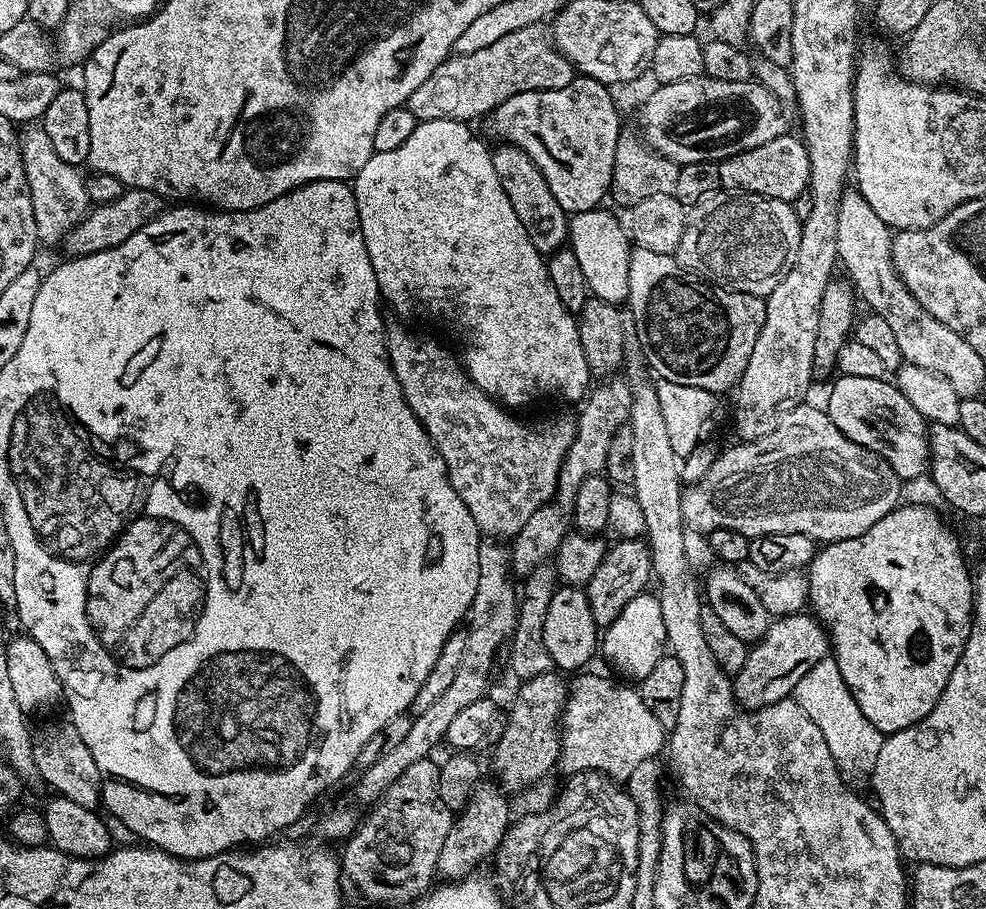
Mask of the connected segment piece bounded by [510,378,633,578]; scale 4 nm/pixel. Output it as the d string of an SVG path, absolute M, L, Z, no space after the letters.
M608 378L597 383L600 385L597 388L595 385L587 393L586 399L583 401L584 409L581 410L580 416L575 417L574 442L570 442L570 450L562 462L555 496L538 510L534 510L534 515L527 520L526 526L522 526L522 530L518 530L518 534L511 537L510 559L513 573L517 577L523 578L530 575L539 564L555 557L556 551L560 549L560 544L570 532L572 507L574 498L578 494L578 486L582 486L582 482L586 482L586 478L603 473L606 466L606 453L610 450L610 438L614 438L616 431L627 425L632 406L633 385L627 384L624 380L612 379L616 378Z

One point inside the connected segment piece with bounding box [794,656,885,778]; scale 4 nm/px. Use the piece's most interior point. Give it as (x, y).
(854, 742)

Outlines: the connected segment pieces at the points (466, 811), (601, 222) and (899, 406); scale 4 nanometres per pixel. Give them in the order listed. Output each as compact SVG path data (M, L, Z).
M495 783L477 784L468 805L453 819L450 834L446 834L446 842L442 842L442 854L438 854L436 871L445 881L458 880L471 873L475 864L480 863L486 856L491 857L500 847L510 827L507 799L509 800L509 797Z
M602 209L571 215L568 244L586 277L589 293L597 300L619 305L629 294L629 254L632 244L627 229L623 229L610 213Z
M841 374L837 375L832 382L832 389L828 392L826 411L834 422L834 426L838 426L838 430L842 430L842 434L846 434L846 438L850 438L850 442L858 442L858 446L876 453L881 461L891 466L898 473L901 481L904 482L908 482L911 476L918 475L923 468L925 471L929 467L929 421L925 420L924 415L918 410L914 410L914 406L910 406L910 398L906 398L906 394L902 394L902 390L897 388L895 383L889 382L884 378L862 378Z

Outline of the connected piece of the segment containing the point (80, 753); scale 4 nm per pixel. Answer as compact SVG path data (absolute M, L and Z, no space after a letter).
M67 719L56 720L53 724L44 724L32 733L32 757L36 767L36 775L45 780L55 795L70 798L70 802L78 802L78 806L96 810L101 807L100 771L94 762L94 754L90 754L90 746L82 742L82 734Z

